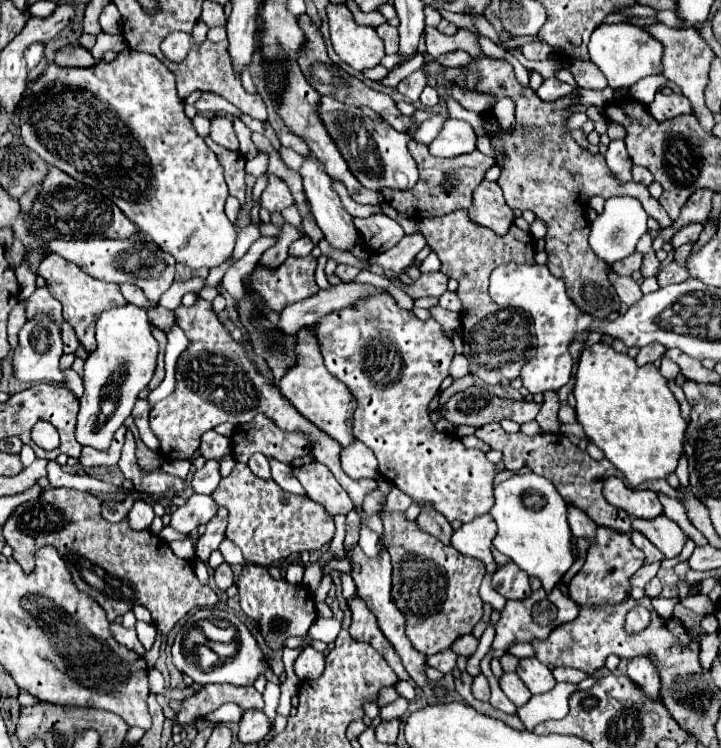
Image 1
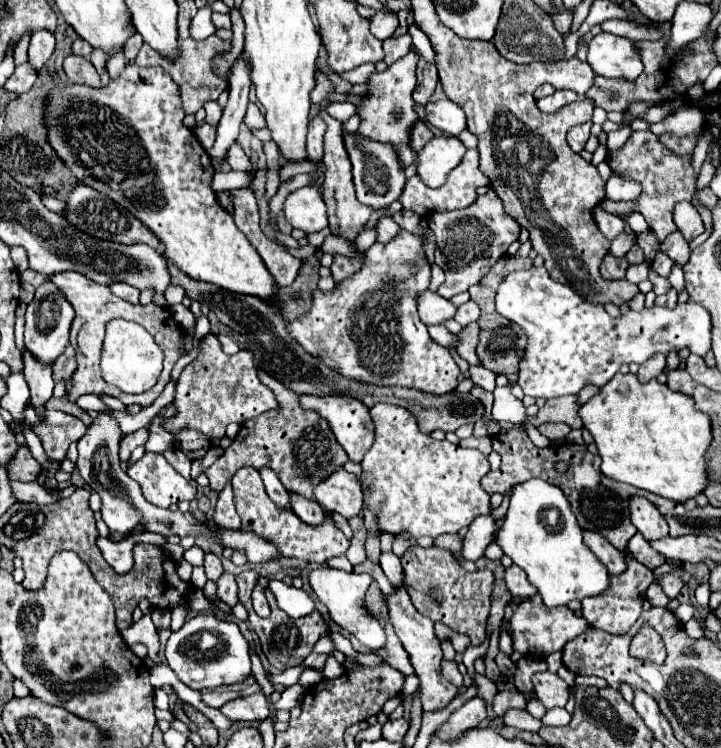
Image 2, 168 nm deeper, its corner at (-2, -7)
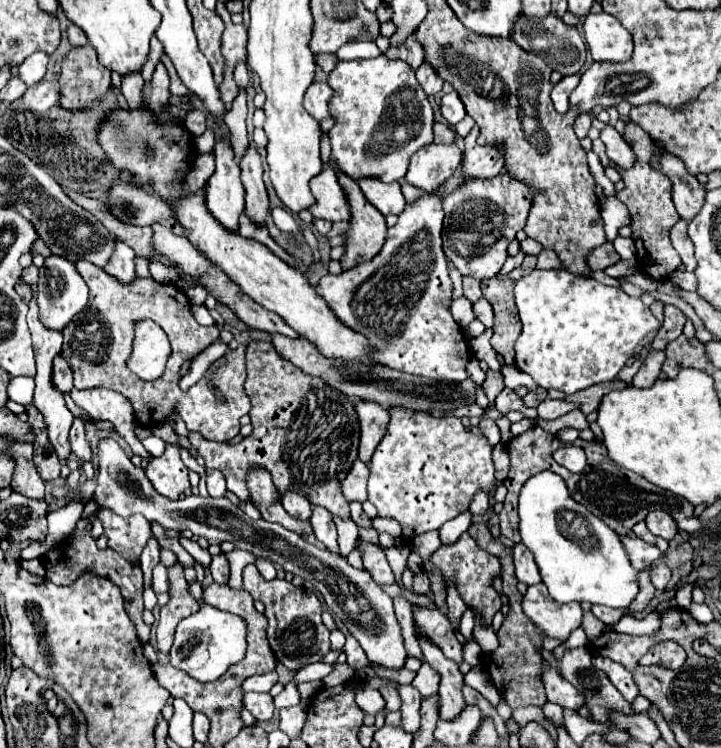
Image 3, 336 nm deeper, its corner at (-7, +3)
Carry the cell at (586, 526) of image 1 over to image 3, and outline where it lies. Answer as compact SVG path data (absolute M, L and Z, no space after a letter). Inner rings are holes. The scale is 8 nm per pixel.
M624 536L622 542L624 542L626 552L630 554L630 562L632 562L632 566L634 566L636 570L648 568L648 566L652 566L654 560L658 560L658 558L664 556L664 554L658 550L658 546L646 544L646 542L640 540L640 538L628 538L628 536Z

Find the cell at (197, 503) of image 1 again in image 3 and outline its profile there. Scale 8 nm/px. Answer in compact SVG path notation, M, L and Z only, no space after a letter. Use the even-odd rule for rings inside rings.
M208 470L206 484L208 484L208 494L210 496L224 496L226 494L226 480L224 480L222 472Z

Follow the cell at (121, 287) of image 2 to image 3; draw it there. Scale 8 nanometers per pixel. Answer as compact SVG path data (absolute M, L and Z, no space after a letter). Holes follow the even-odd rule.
M116 240L116 248L114 248L114 256L110 256L108 264L104 266L104 270L112 276L116 276L122 282L132 282L136 278L136 270L134 270L134 250L130 246L126 246L124 242Z

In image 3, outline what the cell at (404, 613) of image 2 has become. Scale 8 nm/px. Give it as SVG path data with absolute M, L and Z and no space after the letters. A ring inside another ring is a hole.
M418 638L420 648L424 654L424 660L440 672L440 718L444 720L454 720L458 712L466 706L464 696L462 696L462 686L464 686L464 674L458 670L458 664L448 660L440 648L436 648L428 638Z

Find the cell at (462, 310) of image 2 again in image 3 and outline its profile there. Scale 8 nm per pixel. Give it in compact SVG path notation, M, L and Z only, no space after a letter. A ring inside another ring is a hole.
M480 298L476 304L474 304L474 314L476 318L484 324L484 328L492 328L492 320L494 320L494 314L492 314L492 306L486 298Z

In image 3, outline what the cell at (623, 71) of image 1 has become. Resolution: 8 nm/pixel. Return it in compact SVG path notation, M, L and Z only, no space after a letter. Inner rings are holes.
M608 12L586 16L584 38L596 62L626 62L632 56L630 32Z

